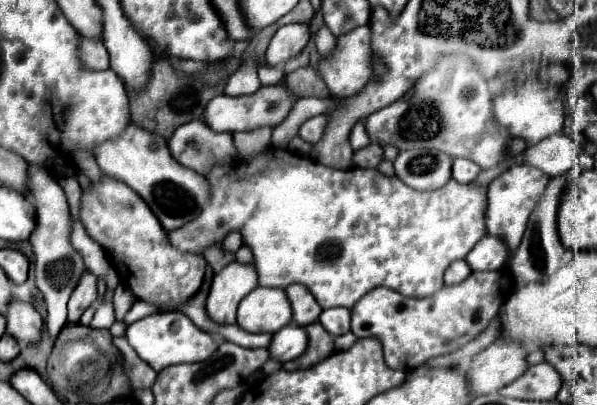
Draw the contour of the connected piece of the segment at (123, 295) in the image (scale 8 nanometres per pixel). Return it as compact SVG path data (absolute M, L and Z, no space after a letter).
M115 290L113 292L113 308L115 308L115 320L121 322L131 304L135 302L135 296L131 290Z

